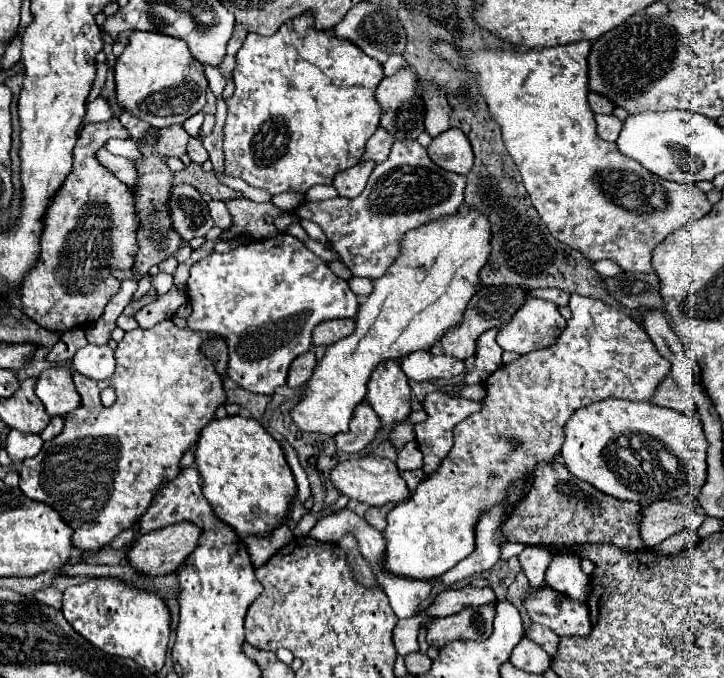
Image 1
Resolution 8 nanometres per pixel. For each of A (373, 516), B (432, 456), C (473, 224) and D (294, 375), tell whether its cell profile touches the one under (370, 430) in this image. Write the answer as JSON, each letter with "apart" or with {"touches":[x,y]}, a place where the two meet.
{"A":"apart","B":"apart","C":{"touches":[350,421]},"D":"apart"}

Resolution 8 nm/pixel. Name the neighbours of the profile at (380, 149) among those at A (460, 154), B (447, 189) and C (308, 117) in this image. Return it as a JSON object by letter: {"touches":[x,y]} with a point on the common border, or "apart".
{"A":"apart","B":{"touches":[388,155]},"C":{"touches":[367,142]}}

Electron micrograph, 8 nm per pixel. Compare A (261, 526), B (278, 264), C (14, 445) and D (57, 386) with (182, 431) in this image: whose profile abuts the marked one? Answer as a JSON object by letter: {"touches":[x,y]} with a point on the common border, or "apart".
{"A":{"touches":[201,430]},"B":{"touches":[198,331]},"C":{"touches":[34,455]},"D":{"touches":[76,392]}}

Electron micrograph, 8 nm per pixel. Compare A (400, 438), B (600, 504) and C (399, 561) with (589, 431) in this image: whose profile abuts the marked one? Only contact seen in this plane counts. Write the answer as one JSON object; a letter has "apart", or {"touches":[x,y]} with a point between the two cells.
{"A":"apart","B":{"touches":[596,487]},"C":{"touches":[592,403]}}

